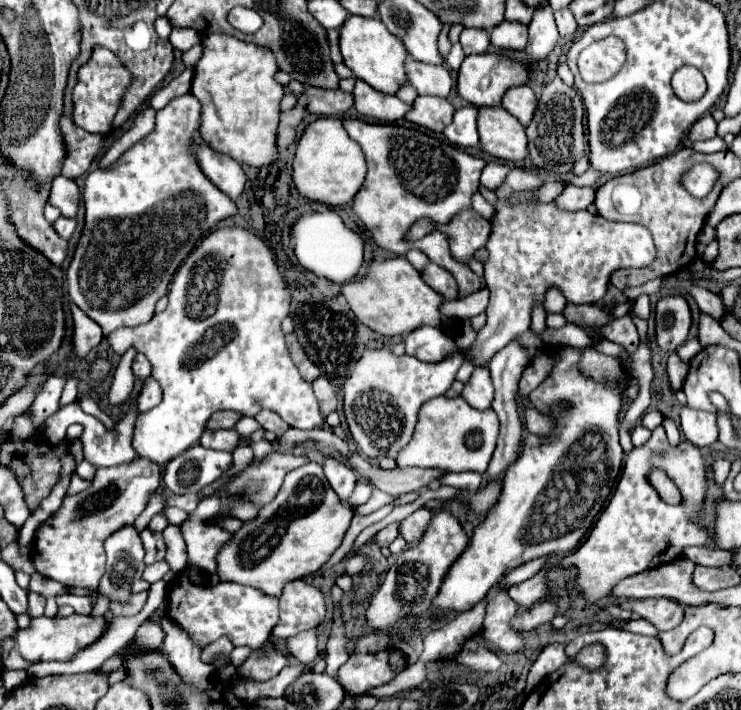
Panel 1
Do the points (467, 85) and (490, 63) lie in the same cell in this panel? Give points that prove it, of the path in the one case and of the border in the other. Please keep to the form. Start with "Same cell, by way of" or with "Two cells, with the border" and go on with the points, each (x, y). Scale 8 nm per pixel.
Same cell, by way of (478, 74)

